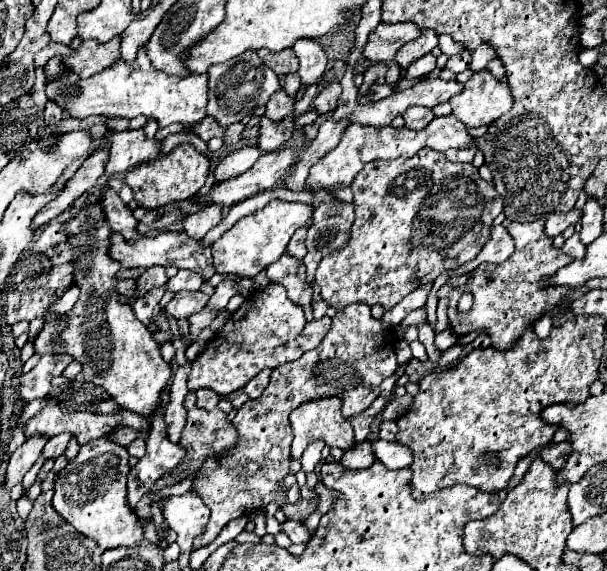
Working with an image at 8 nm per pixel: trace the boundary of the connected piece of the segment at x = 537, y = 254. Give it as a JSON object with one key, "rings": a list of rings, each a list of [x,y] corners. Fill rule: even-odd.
{"rings":[[[544,220],[520,224],[512,222],[508,226],[510,236],[516,242],[514,254],[504,262],[504,264],[480,264],[474,272],[468,274],[468,282],[460,288],[444,284],[436,296],[438,298],[448,298],[448,318],[450,318],[450,330],[456,336],[466,336],[466,332],[478,330],[478,328],[488,328],[486,332],[492,338],[492,346],[496,350],[508,350],[512,348],[520,334],[536,324],[536,320],[544,314],[556,314],[566,310],[564,306],[560,308],[558,304],[566,296],[566,288],[546,288],[542,278],[552,276],[558,272],[562,266],[566,266],[572,258],[566,256],[560,248],[552,244],[552,238],[546,236],[544,232]],[[464,294],[474,296],[474,304],[468,312],[458,310],[458,300]]]}

